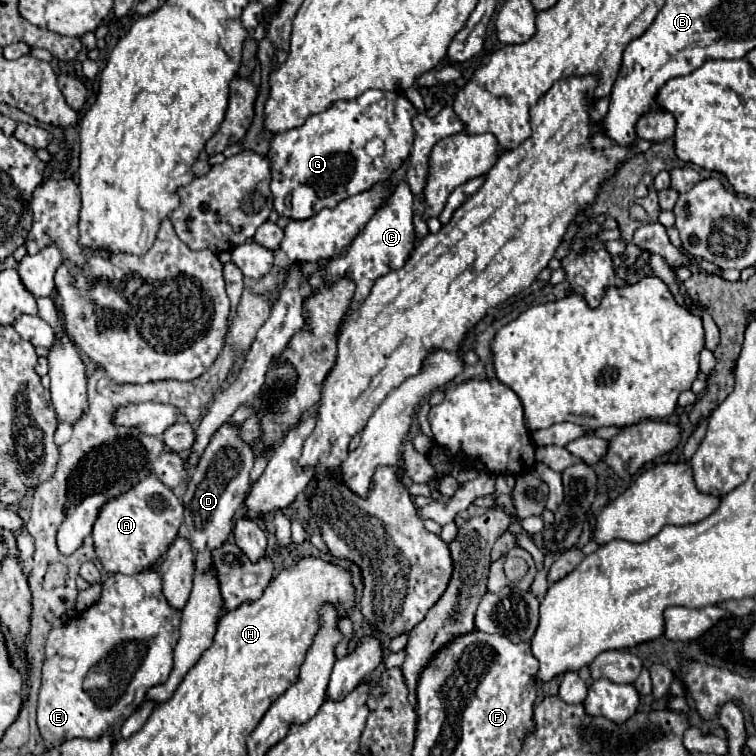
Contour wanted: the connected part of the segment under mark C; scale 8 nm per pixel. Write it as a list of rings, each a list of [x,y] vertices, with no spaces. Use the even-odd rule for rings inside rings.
[[[400,181],[398,187],[394,189],[394,193],[390,195],[388,203],[376,211],[376,215],[368,221],[366,229],[354,239],[354,243],[350,245],[350,251],[346,253],[346,257],[338,257],[338,259],[330,259],[326,271],[318,271],[316,275],[310,277],[310,285],[314,289],[322,287],[328,281],[334,281],[342,275],[348,275],[356,281],[356,293],[354,293],[354,303],[348,311],[354,313],[358,309],[358,305],[368,297],[374,281],[390,271],[400,269],[406,259],[410,257],[410,251],[414,249],[414,227],[412,227],[412,203],[414,203],[414,195],[408,187],[406,181]]]

